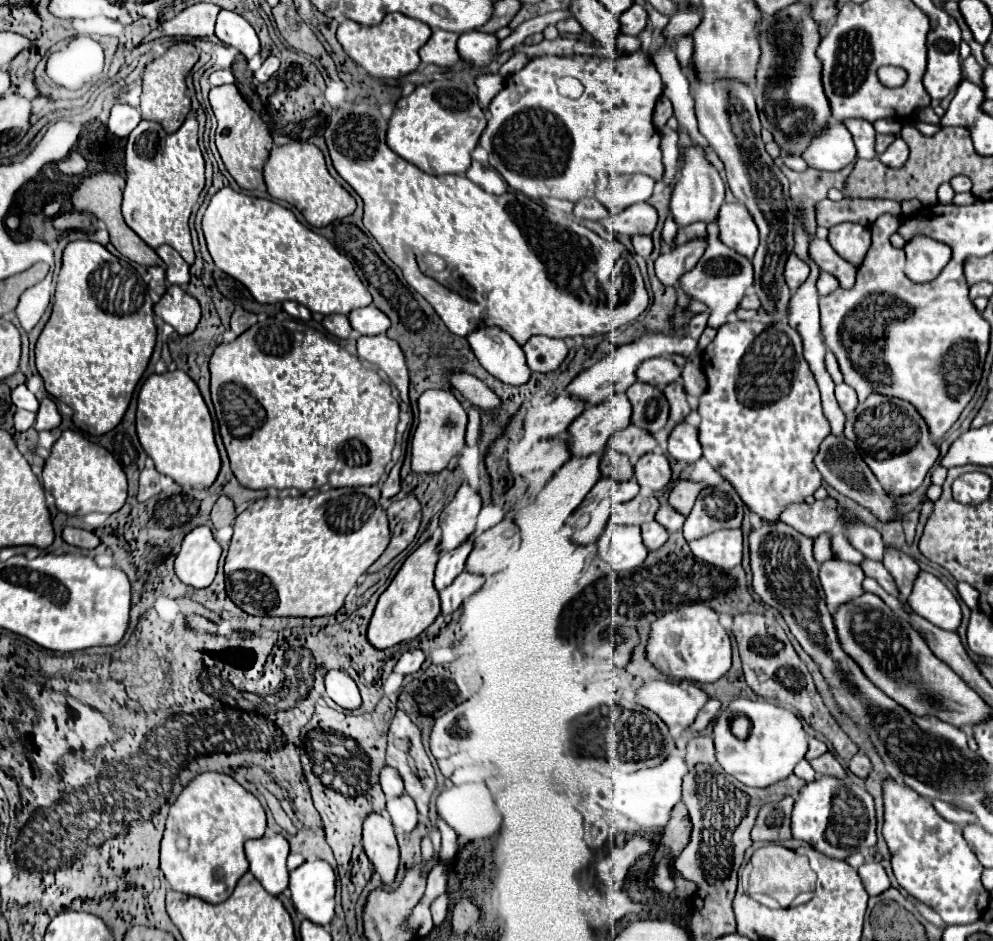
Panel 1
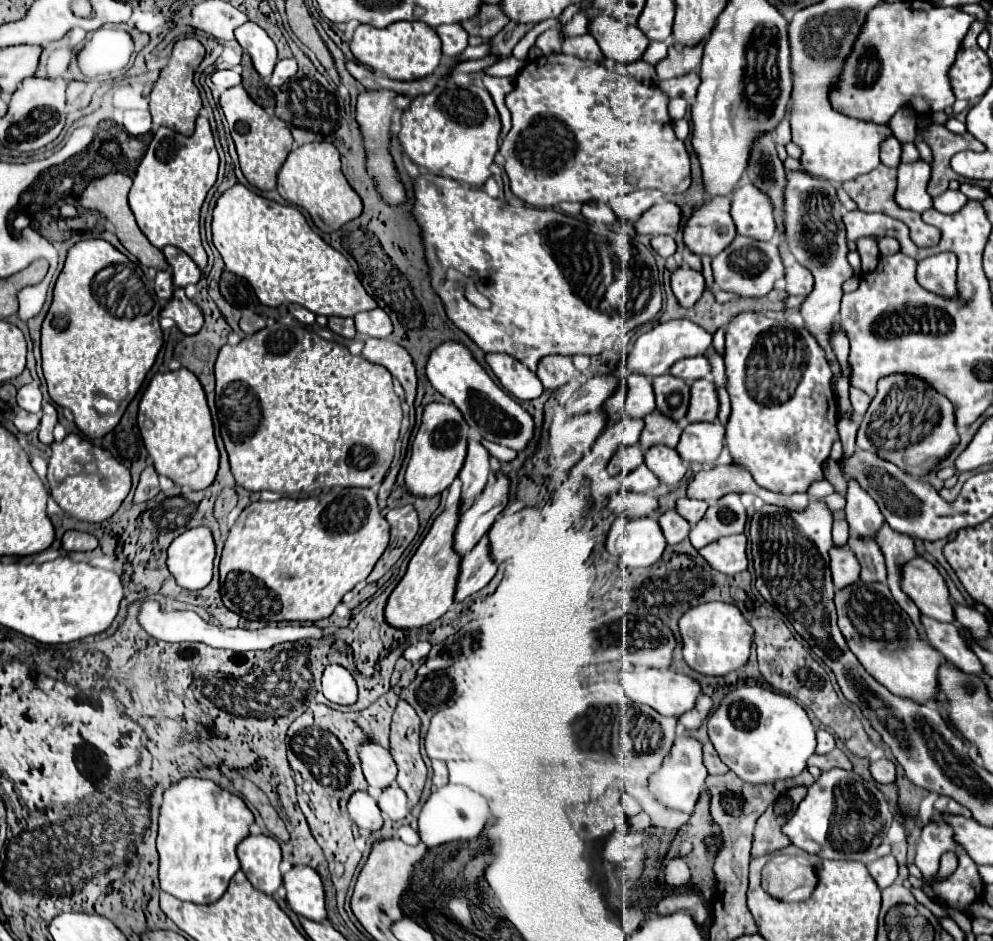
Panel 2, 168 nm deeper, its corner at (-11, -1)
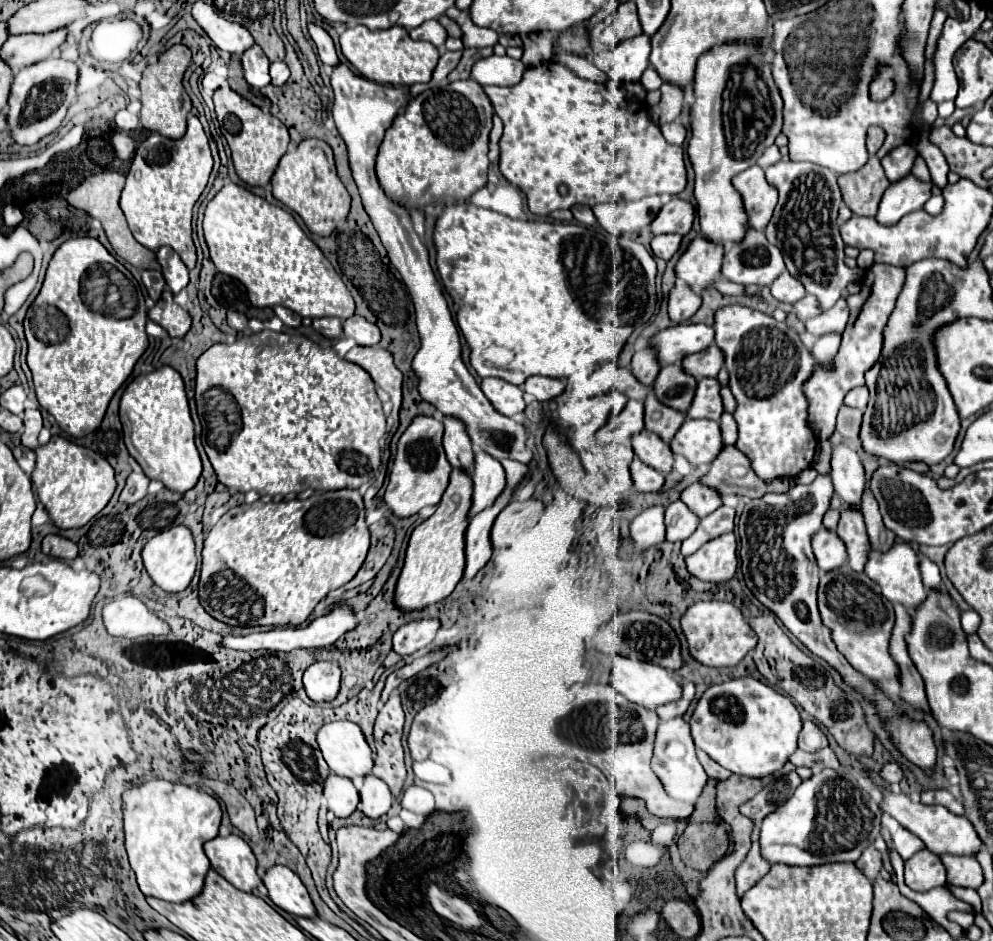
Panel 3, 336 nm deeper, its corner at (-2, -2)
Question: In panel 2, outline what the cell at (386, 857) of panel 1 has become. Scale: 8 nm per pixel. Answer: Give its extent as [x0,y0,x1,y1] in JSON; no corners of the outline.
[349,793,383,833]

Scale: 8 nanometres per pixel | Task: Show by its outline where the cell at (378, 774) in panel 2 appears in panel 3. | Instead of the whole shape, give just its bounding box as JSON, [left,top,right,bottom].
[316,720,372,778]

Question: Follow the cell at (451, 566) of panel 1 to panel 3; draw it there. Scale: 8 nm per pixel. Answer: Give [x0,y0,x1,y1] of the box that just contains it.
[470,450,506,518]

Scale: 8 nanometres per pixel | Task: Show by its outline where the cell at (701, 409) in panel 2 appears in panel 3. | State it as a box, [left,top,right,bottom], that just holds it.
[688,378,724,420]

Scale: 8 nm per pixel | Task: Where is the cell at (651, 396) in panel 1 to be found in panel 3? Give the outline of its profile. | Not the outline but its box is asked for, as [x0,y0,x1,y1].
[654,364,696,412]

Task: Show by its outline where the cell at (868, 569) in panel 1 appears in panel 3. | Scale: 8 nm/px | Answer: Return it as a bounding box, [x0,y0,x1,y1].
[836,504,870,572]

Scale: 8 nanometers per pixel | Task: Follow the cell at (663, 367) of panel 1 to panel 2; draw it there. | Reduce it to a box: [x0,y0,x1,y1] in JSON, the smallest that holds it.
[669,355,711,385]

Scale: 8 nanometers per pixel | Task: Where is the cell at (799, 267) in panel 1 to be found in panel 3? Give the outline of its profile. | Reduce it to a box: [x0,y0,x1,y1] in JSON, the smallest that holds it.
[772,270,806,304]

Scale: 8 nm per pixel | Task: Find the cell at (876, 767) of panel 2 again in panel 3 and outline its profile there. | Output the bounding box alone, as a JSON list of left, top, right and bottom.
[880,762,904,784]

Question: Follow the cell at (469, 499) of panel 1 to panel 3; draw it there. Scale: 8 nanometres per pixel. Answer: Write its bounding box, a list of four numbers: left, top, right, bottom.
[442,416,474,472]

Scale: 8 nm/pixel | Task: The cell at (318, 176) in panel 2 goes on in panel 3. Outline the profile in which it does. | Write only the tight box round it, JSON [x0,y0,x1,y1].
[272,138,350,236]

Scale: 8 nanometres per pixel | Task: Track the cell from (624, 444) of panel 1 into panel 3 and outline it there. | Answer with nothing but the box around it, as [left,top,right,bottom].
[644,392,686,442]

